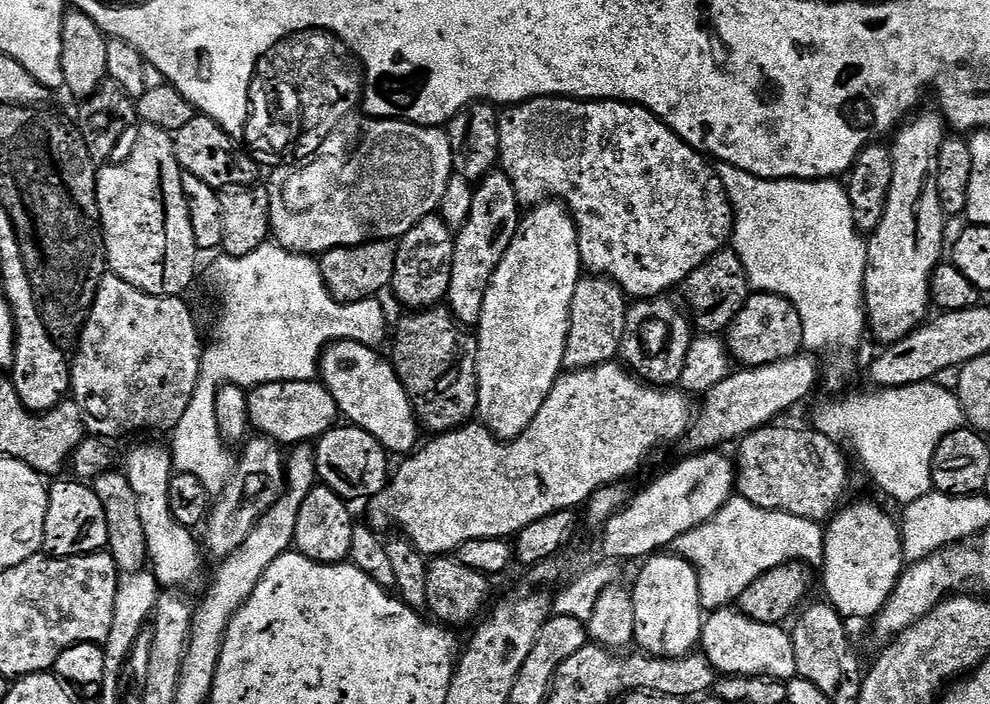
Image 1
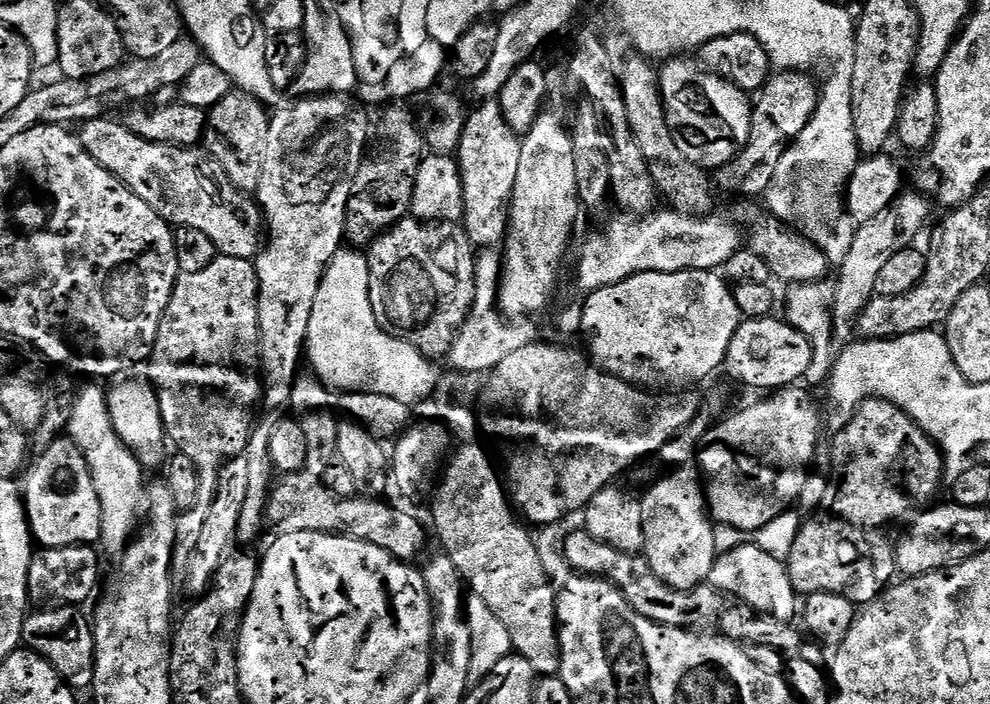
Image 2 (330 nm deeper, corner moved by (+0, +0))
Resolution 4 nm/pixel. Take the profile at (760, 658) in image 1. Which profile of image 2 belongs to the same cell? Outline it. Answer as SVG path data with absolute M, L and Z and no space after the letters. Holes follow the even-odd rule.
M745 542L733 546L729 552L719 553L712 567L710 582L725 597L735 598L762 614L774 614L774 618L789 622L797 619L798 594L790 582L785 561L766 554L766 550L758 546Z

